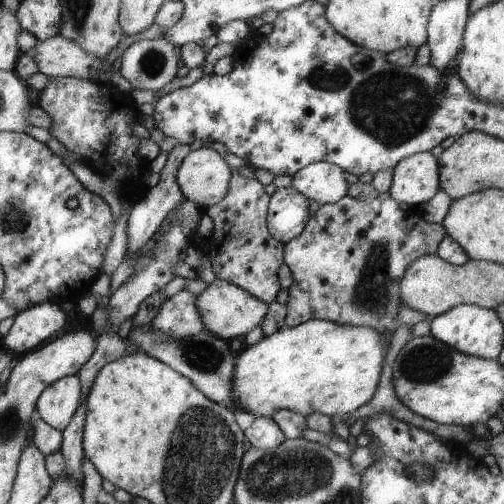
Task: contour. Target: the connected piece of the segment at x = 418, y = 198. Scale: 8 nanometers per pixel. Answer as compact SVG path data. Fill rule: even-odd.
M421 152L401 160L394 169L393 186L390 189L390 197L396 202L405 202L411 209L420 209L424 203L429 203L441 189L441 166L439 157L431 152Z

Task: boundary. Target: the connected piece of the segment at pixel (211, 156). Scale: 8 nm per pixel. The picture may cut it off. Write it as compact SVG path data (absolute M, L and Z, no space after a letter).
M199 144L183 160L177 182L184 197L206 211L225 199L234 173L225 156Z

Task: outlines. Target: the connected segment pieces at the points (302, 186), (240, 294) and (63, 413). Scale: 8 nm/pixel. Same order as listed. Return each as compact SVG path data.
M318 161L297 172L292 186L311 202L324 205L348 196L350 186L347 176L343 168L331 162Z
M219 279L199 296L197 308L203 314L206 329L229 342L232 339L243 339L251 329L261 325L268 314L268 305L263 300L231 282Z
M70 375L53 382L41 394L37 402L37 416L53 428L63 432L72 424L73 416L81 405L81 396L86 389L78 375Z

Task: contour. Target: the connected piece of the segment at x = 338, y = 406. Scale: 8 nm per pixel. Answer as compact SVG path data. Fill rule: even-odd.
M313 319L294 328L283 328L271 336L266 336L253 346L244 346L238 352L237 372L233 380L233 394L237 406L247 408L255 417L267 416L273 418L279 410L291 410L305 417L311 413L335 416L352 415L373 400L377 388L381 384L381 374L391 342L398 329L398 324L392 324L389 330L381 332L377 326L341 325L326 319Z

